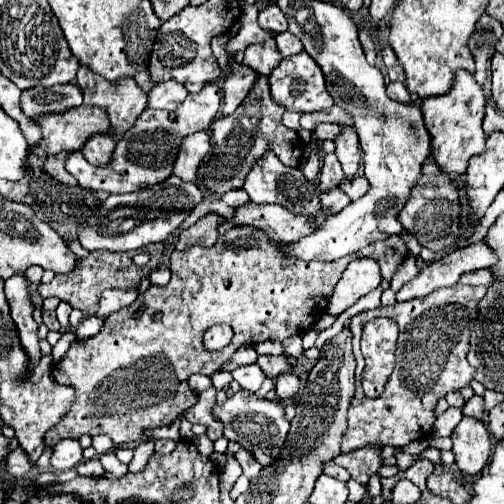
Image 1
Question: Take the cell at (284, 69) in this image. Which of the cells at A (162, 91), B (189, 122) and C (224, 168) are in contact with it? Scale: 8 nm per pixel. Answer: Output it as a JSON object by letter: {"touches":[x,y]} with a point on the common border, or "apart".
{"A":"apart","B":"apart","C":{"touches":[272,96]}}

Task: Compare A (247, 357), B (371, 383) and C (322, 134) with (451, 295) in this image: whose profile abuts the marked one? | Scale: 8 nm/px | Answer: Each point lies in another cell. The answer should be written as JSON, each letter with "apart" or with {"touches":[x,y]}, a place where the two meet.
{"A":"apart","B":{"touches":[364,356]},"C":"apart"}

